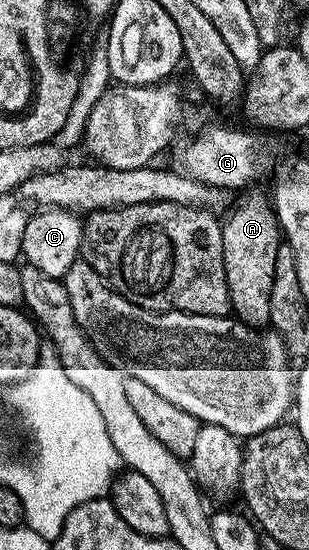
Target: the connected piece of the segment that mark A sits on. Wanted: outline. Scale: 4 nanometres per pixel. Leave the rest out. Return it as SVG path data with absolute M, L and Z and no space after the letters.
M257 188L247 189L222 224L225 282L233 313L245 324L266 326L271 312L272 282L275 281L276 254L284 237L273 203Z

